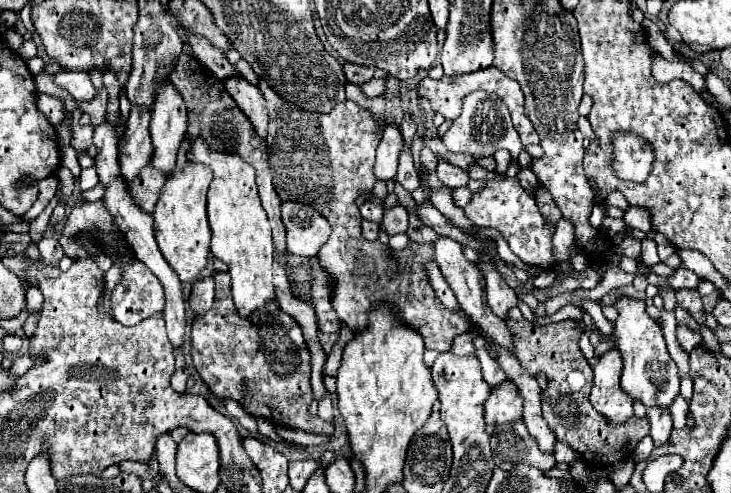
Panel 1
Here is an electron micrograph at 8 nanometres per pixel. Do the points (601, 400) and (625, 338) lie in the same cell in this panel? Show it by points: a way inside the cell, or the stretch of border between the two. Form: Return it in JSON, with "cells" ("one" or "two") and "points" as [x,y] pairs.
{"cells":"two","points":[[616,347],[620,349],[620,352],[622,353],[624,359],[623,370],[620,380],[622,390],[630,394],[630,396],[634,399]]}

